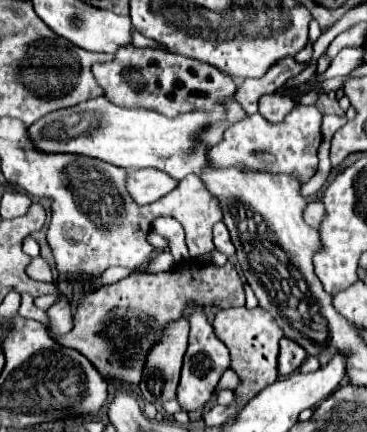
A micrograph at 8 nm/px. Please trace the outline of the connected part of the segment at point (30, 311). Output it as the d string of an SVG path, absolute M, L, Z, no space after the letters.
M192 258L192 264L174 266L168 272L132 274L112 286L102 286L100 290L92 292L90 296L84 296L78 302L74 314L74 328L72 328L70 302L60 300L56 304L58 334L52 332L48 314L34 306L32 296L30 300L24 294L21 295L18 312L24 318L40 320L46 326L48 334L58 344L82 352L104 378L120 380L126 384L140 384L144 358L148 358L148 350L164 336L166 326L174 320L180 320L184 312L192 306L218 306L218 308L244 306L244 284L232 262L216 266L214 262L206 264Z

